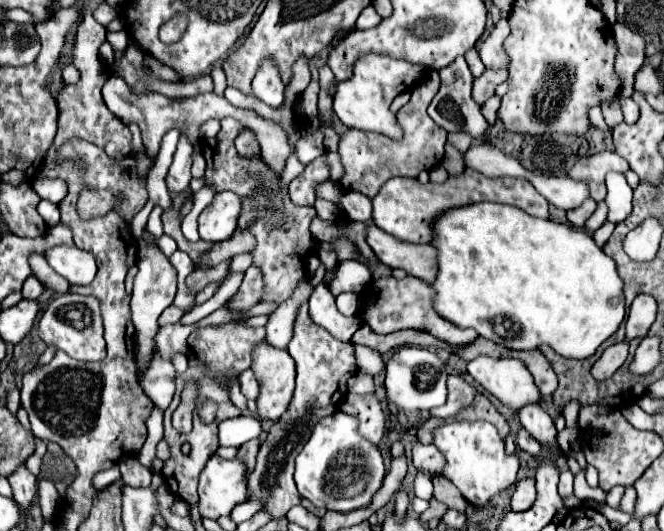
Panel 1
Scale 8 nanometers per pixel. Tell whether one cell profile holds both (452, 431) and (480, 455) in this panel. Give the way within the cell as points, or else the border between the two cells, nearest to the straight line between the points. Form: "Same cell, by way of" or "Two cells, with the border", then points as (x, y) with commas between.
Same cell, by way of (461, 442)

